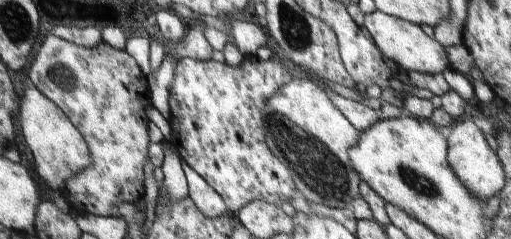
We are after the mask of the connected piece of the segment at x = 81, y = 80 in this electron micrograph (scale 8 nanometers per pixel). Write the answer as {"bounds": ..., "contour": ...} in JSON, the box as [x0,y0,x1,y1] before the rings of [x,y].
{"bounds":[27,33,147,219],"contour":[[[53,33],[43,39],[29,65],[27,77],[33,87],[65,111],[89,149],[89,163],[57,187],[57,193],[65,199],[71,211],[79,215],[121,219],[119,205],[133,203],[143,191],[141,167],[147,149],[143,121],[145,79],[139,71],[141,67],[143,65],[133,63],[131,55],[115,51],[105,43],[99,43],[93,49],[83,49],[61,41]]]}

